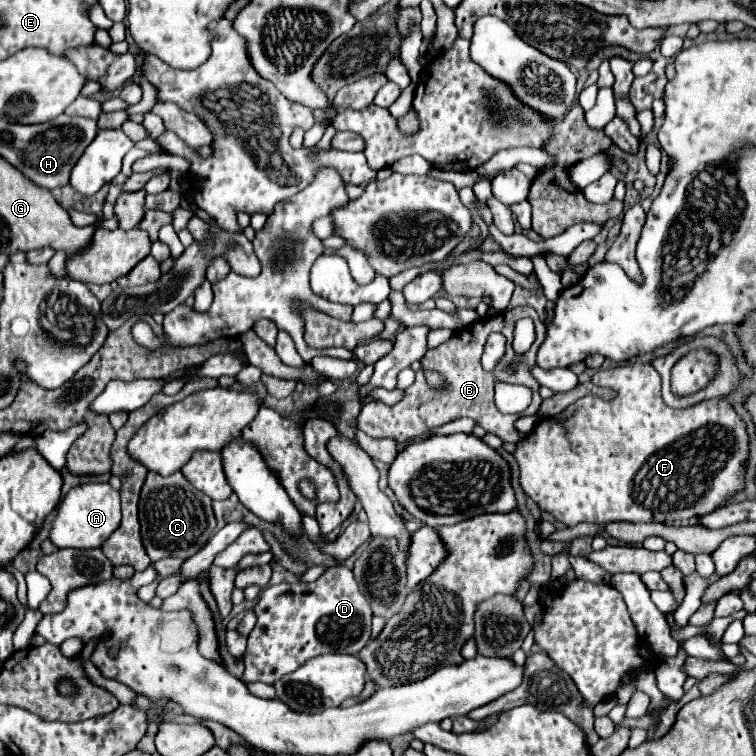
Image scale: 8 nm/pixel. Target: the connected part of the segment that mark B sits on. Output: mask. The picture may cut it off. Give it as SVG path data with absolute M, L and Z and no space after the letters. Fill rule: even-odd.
M519 306L519 308L507 310L503 314L479 318L473 324L469 324L467 328L459 330L455 336L451 336L439 348L433 348L433 350L429 350L425 354L423 368L443 376L443 380L445 380L445 388L443 390L435 390L435 388L431 388L427 384L425 370L417 372L417 380L405 390L405 398L399 404L387 406L381 400L369 400L361 408L361 414L357 418L357 422L359 422L357 426L359 426L359 430L363 430L371 438L395 438L401 444L401 442L407 442L407 440L411 442L411 440L429 436L431 430L435 430L435 428L439 428L439 426L443 426L447 422L453 422L457 418L467 416L467 418L473 418L479 426L483 426L487 432L497 434L503 442L519 442L525 436L515 428L515 422L521 416L535 416L539 412L541 402L543 402L543 398L539 396L539 388L541 386L531 376L531 368L535 366L535 356L537 356L537 350L543 344L543 340L545 340L545 322L537 316L537 312L531 306ZM527 316L533 318L533 322L537 326L537 340L531 346L531 350L525 354L525 358L523 358L521 366L517 368L517 372L511 376L511 374L505 372L505 366L509 362L513 362L513 358L515 358L513 348L511 348L513 326L515 326L515 322L519 318L527 318ZM491 332L503 334L507 338L507 344L505 344L505 354L499 360L497 368L493 372L485 372L483 366L481 366L481 354L483 354L487 336ZM495 382L511 382L511 384L525 384L525 386L529 386L533 390L533 402L531 402L529 410L525 410L523 414L503 414L503 412L499 412L497 406L495 406L495 400L493 400Z

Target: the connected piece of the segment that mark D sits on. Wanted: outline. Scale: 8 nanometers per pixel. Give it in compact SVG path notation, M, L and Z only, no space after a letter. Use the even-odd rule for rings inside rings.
M333 566L325 570L315 582L311 584L277 584L269 586L259 594L257 606L257 626L249 634L247 640L247 650L245 650L245 672L243 680L245 682L265 682L265 684L275 684L281 676L295 672L301 668L307 660L329 654L329 652L339 652L339 654L359 654L359 650L369 642L371 638L371 608L365 596L359 592L357 582L353 578L353 572L347 566Z

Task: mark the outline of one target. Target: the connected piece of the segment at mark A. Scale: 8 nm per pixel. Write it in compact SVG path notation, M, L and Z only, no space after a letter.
M87 482L71 488L59 504L49 538L57 548L99 548L121 524L119 492L109 484Z

